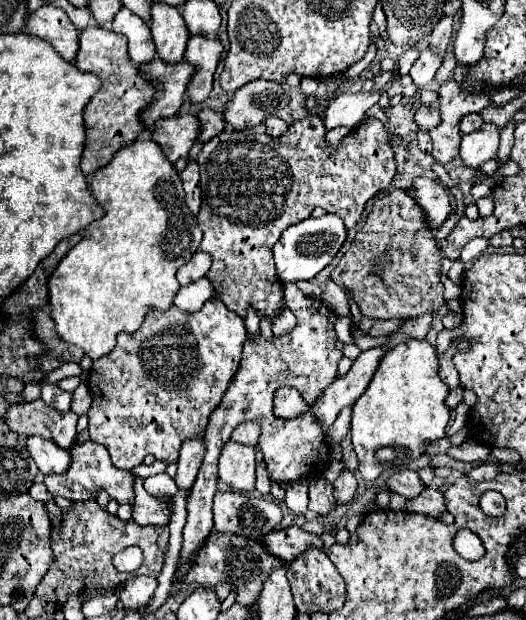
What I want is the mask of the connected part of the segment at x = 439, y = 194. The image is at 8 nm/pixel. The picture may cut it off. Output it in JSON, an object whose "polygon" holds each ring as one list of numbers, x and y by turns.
{"polygon":[[423,176,415,178,413,194,415,194,417,202,421,202,421,208,425,210,425,216,427,216,431,228,441,226,447,220,447,216,451,214,449,196,447,196,445,188,439,186,439,182,423,178]]}

